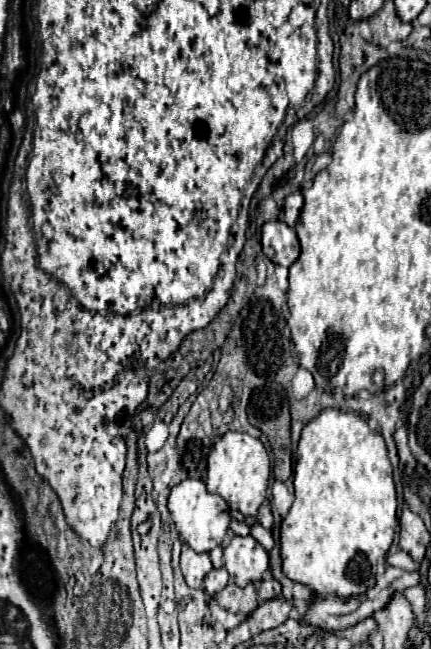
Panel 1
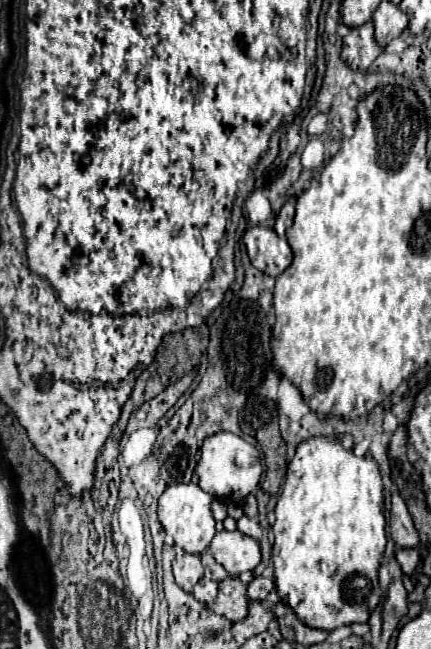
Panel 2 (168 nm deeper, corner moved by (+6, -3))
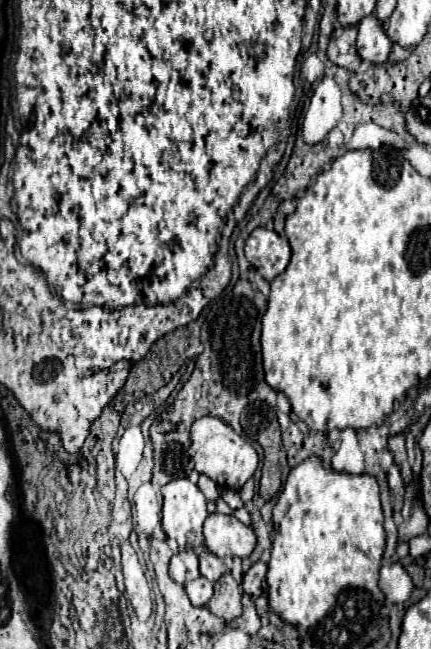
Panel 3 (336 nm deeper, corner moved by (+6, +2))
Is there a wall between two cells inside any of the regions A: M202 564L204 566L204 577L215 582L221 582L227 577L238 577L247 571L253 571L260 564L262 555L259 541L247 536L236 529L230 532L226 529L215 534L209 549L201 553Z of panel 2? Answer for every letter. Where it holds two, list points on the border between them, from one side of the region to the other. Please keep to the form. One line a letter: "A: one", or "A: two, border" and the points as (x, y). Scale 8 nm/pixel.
A: two, border (209, 548), (212, 557), (228, 576)

